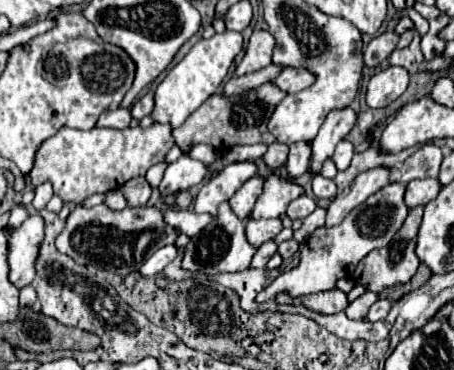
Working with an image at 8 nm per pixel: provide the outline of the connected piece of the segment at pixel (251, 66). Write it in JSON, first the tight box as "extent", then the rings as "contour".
{"extent":[235,30,275,76],"contour":[[[255,30],[249,38],[243,60],[235,68],[235,74],[243,76],[247,72],[255,72],[255,70],[261,70],[263,66],[269,66],[273,46],[275,46],[275,38],[271,38],[267,30]]]}

